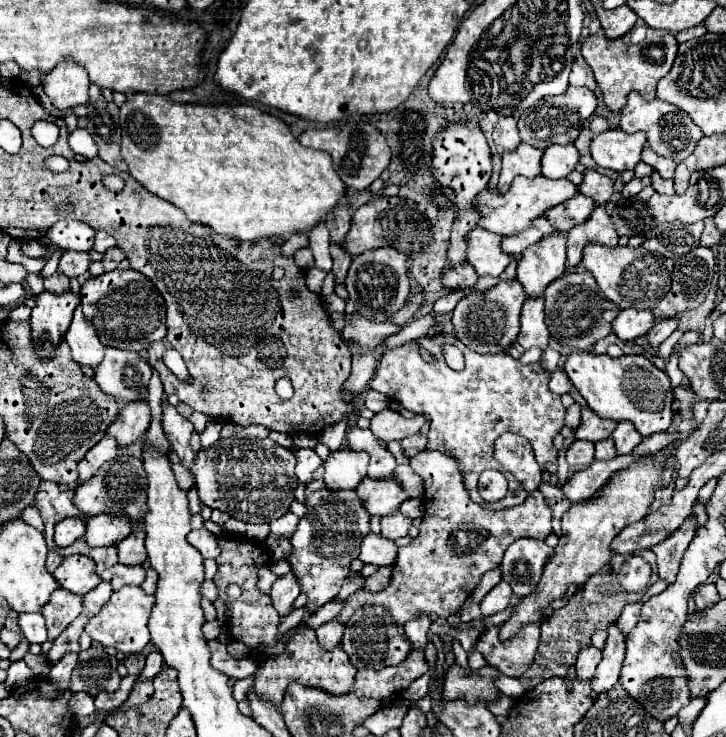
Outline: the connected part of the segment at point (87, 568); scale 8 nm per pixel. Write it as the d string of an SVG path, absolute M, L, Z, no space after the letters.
M84 555L66 557L60 563L60 567L54 571L54 577L62 589L66 589L74 595L86 595L100 583L94 561Z

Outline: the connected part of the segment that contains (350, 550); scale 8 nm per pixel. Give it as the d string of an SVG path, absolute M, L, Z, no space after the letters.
M322 467L316 469L314 479L306 485L306 507L310 513L300 519L294 535L290 537L294 551L288 561L298 577L300 589L308 595L306 607L312 611L320 609L340 593L340 587L350 571L350 563L358 557L358 547L366 531L370 531L370 515L354 491L338 491L338 495L330 495L330 491L326 491Z

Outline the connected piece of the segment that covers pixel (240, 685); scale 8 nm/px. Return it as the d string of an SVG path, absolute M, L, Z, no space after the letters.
M250 675L250 677L246 677L246 679L238 679L238 681L234 683L234 697L236 697L236 699L244 699L246 693L250 691L250 687L254 685L254 681L256 681L256 675Z

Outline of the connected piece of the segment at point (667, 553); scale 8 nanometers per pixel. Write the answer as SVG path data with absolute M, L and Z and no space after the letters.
M690 521L690 523L684 523L678 531L674 531L674 535L670 535L666 541L652 547L658 561L658 577L668 585L674 583L682 561L682 553L686 551L694 535L696 535L696 523Z

